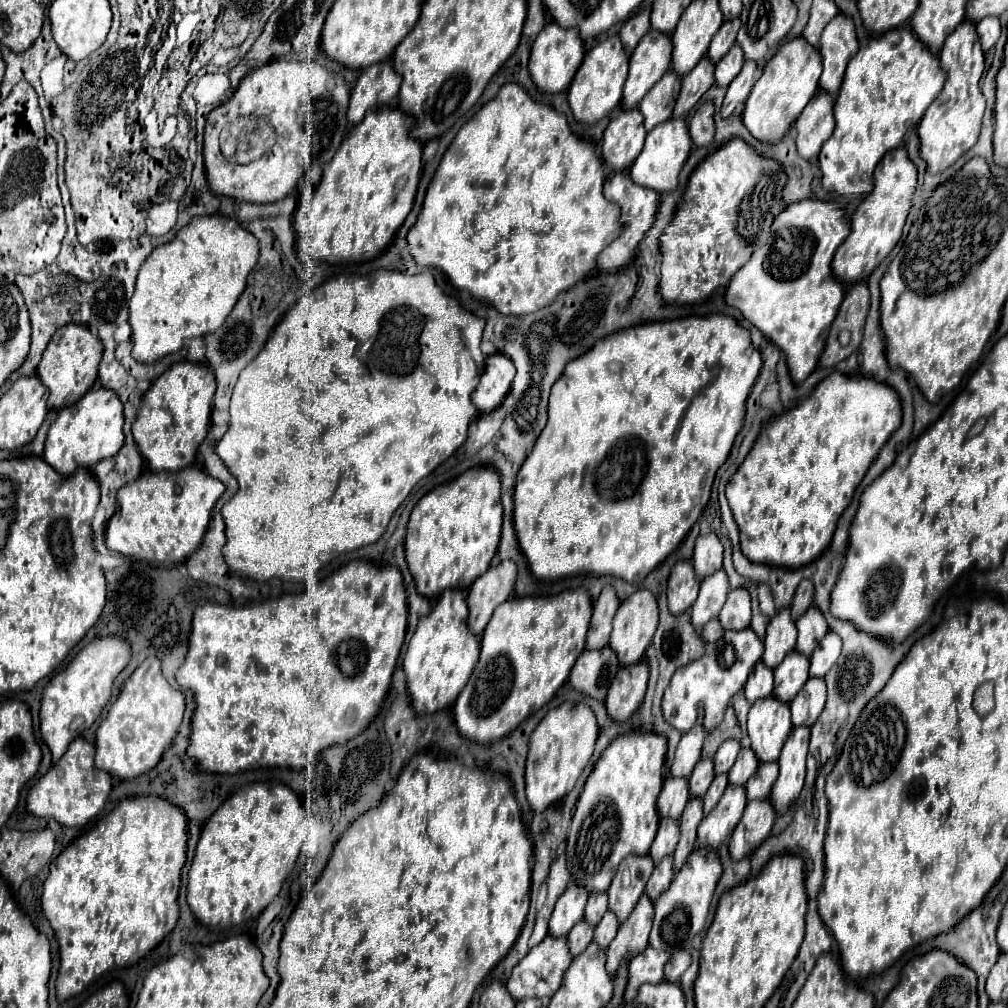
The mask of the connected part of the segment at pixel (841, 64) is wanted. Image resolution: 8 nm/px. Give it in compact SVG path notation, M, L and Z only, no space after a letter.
M837 13L833 21L825 27L821 35L821 57L823 57L823 75L819 79L819 87L831 95L837 95L847 63L857 53L857 37L853 19Z

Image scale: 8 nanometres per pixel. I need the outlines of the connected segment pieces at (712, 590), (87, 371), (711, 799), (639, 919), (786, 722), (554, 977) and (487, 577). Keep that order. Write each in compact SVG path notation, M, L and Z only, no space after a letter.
M723 569L701 581L701 591L691 607L691 623L695 629L703 629L707 621L719 615L729 593L729 579Z
M67 323L55 331L51 337L43 359L37 367L37 375L43 381L43 385L49 389L49 407L61 409L67 405L73 405L73 401L81 399L95 383L97 379L97 367L103 357L103 345L99 337L91 335L91 331L85 325Z
M717 775L717 777L713 779L713 783L711 783L709 791L707 791L707 793L705 793L705 797L703 797L703 803L705 803L705 815L709 815L709 813L711 813L713 805L717 805L717 801L721 799L721 795L723 795L723 791L725 791L725 787L727 787L727 785L729 785L727 775Z
M643 895L637 901L631 917L625 923L621 923L617 937L607 947L607 971L611 975L615 975L625 953L633 957L647 947L651 921L653 921L653 901L647 895Z
M777 697L759 699L749 709L747 733L751 739L751 749L761 763L777 761L781 747L791 731L789 705L777 701Z
M547 935L537 947L533 947L523 961L519 961L511 973L511 979L507 981L507 989L515 1001L521 1001L525 997L537 997L537 999L549 999L561 985L561 979L571 965L573 955L569 953L569 943L565 937L551 937Z
M501 561L483 573L469 589L469 629L481 637L497 605L505 603L513 591L517 577L517 565L513 561Z

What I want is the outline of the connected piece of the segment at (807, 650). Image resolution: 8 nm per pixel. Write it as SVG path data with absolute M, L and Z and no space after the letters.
M811 605L807 609L807 613L797 621L797 651L803 653L805 657L811 657L813 649L819 645L819 641L827 635L829 627L827 621L821 613L821 609L817 609L815 605Z

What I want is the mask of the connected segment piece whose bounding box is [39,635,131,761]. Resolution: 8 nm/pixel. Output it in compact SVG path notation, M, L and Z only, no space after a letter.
M117 635L99 637L87 643L75 655L75 659L47 683L41 699L39 719L41 719L41 737L49 745L53 761L59 761L67 751L67 745L97 721L103 707L111 699L111 687L115 677L127 667L129 659L131 659L131 645L127 639Z

